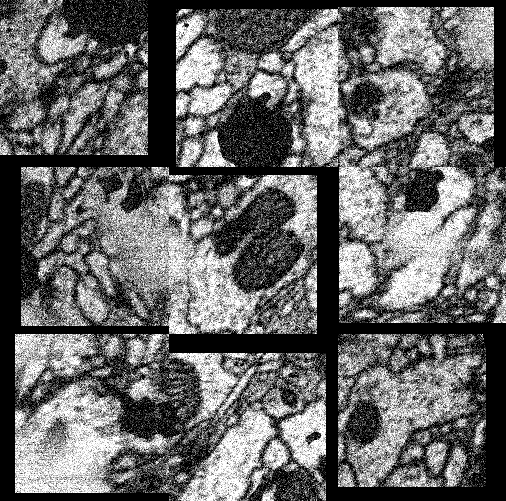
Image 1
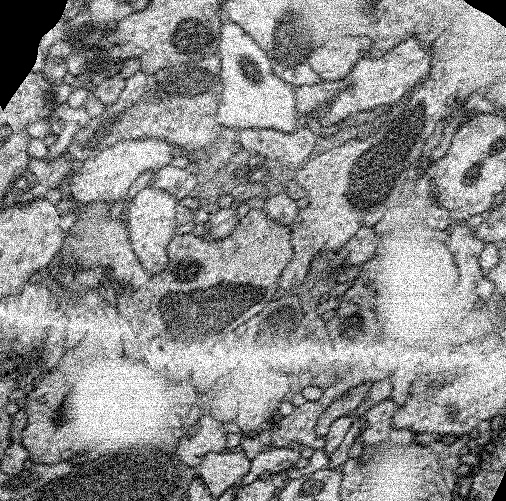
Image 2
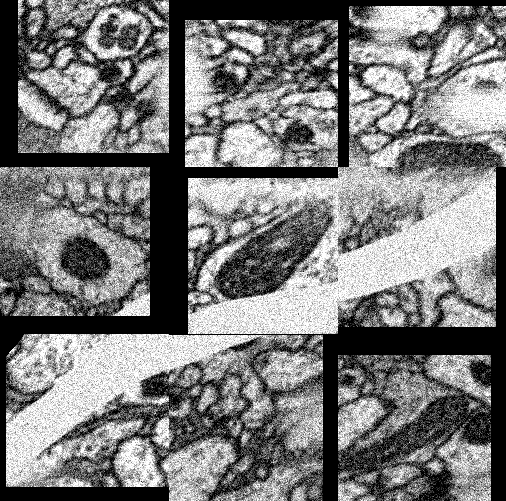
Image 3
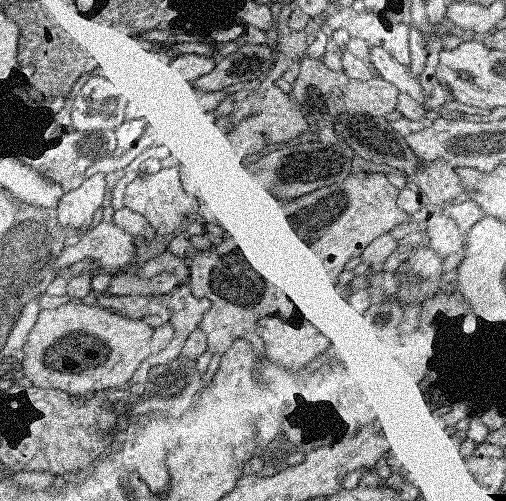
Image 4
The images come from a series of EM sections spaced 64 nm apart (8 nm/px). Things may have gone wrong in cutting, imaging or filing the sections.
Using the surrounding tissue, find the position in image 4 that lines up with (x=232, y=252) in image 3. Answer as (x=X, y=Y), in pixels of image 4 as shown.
(x=212, y=265)

